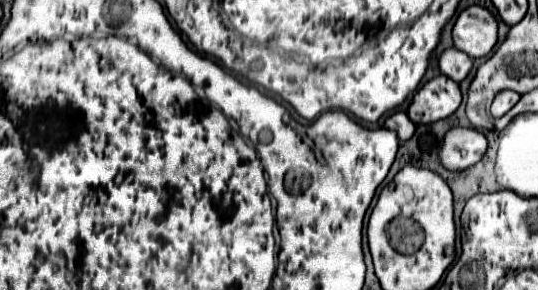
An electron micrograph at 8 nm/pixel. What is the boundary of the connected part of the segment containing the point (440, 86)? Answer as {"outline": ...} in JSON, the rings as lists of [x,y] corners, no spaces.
{"outline":[[[439,75],[427,81],[413,97],[407,115],[413,123],[435,123],[449,117],[461,105],[461,91],[455,81]]]}

